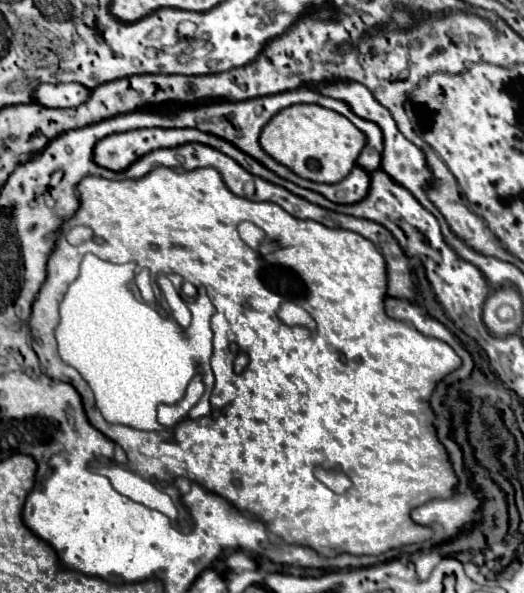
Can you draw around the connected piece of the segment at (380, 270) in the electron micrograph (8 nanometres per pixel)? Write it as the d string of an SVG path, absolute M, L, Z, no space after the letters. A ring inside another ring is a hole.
M154 168L138 180L84 176L76 190L80 208L60 228L84 224L94 230L94 238L82 246L70 246L64 238L56 240L48 256L46 282L32 304L28 328L34 340L34 352L46 374L78 390L88 422L126 450L126 468L138 470L142 476L146 476L146 470L158 470L172 480L180 476L188 478L208 492L226 498L236 510L256 516L286 544L300 544L328 558L344 552L352 556L382 554L432 538L430 528L412 524L410 510L428 500L452 496L452 488L456 486L446 450L438 444L432 428L428 398L436 382L460 366L460 358L442 340L428 338L414 326L386 316L386 262L370 240L350 230L326 228L314 220L298 220L272 202L250 202L234 196L216 168L198 168L192 172ZM244 220L254 222L266 234L258 250L250 248L238 234L238 224ZM86 252L114 264L136 262L138 268L148 268L152 278L156 274L178 274L206 292L216 310L212 316L212 372L216 376L212 416L186 422L174 432L130 430L124 436L118 430L122 426L108 424L96 412L88 382L58 356L56 338L52 336L58 302L68 284L78 276L78 266ZM282 302L294 302L304 308L316 320L316 336L304 326L286 326L278 318ZM240 354L248 356L248 366L236 374L234 360ZM318 466L328 472L342 466L342 472L352 480L350 490L334 494L314 476Z

